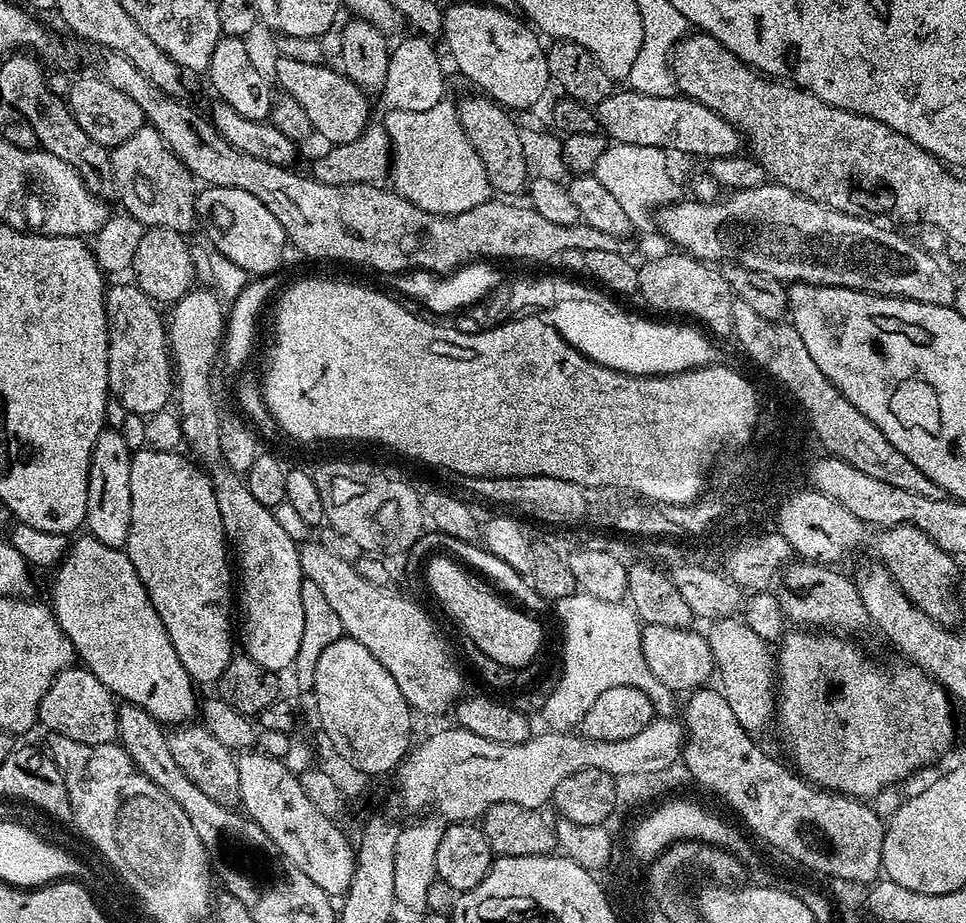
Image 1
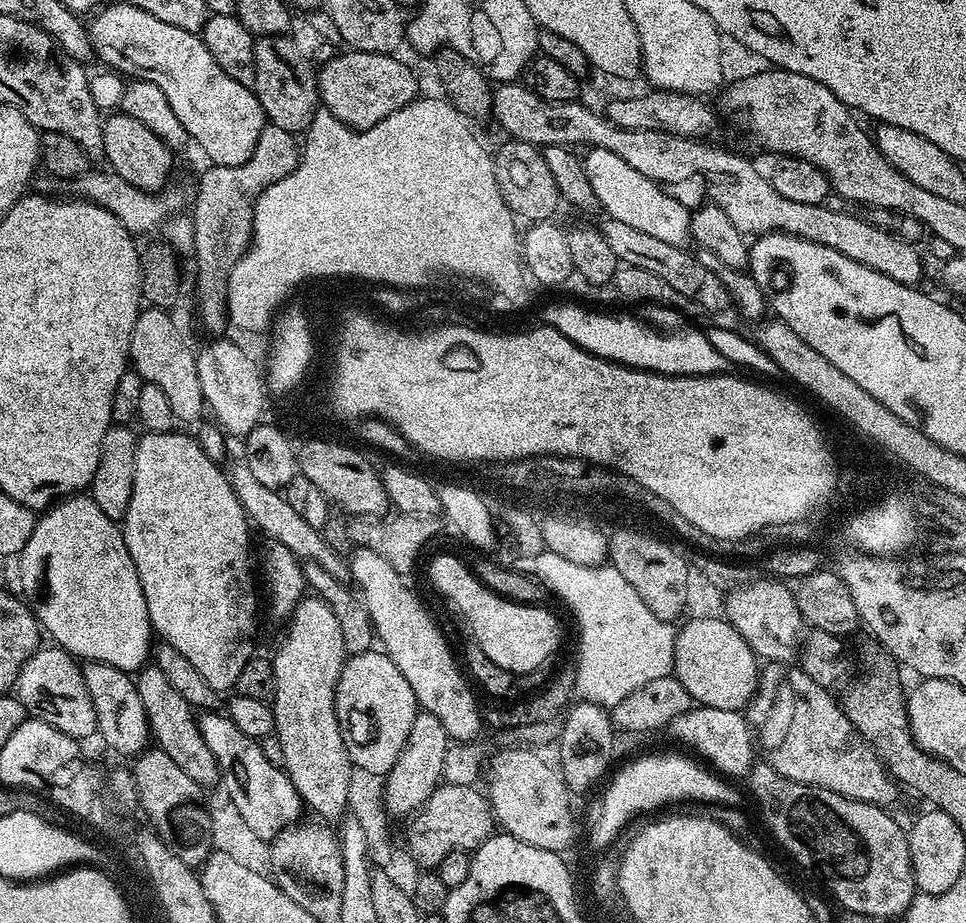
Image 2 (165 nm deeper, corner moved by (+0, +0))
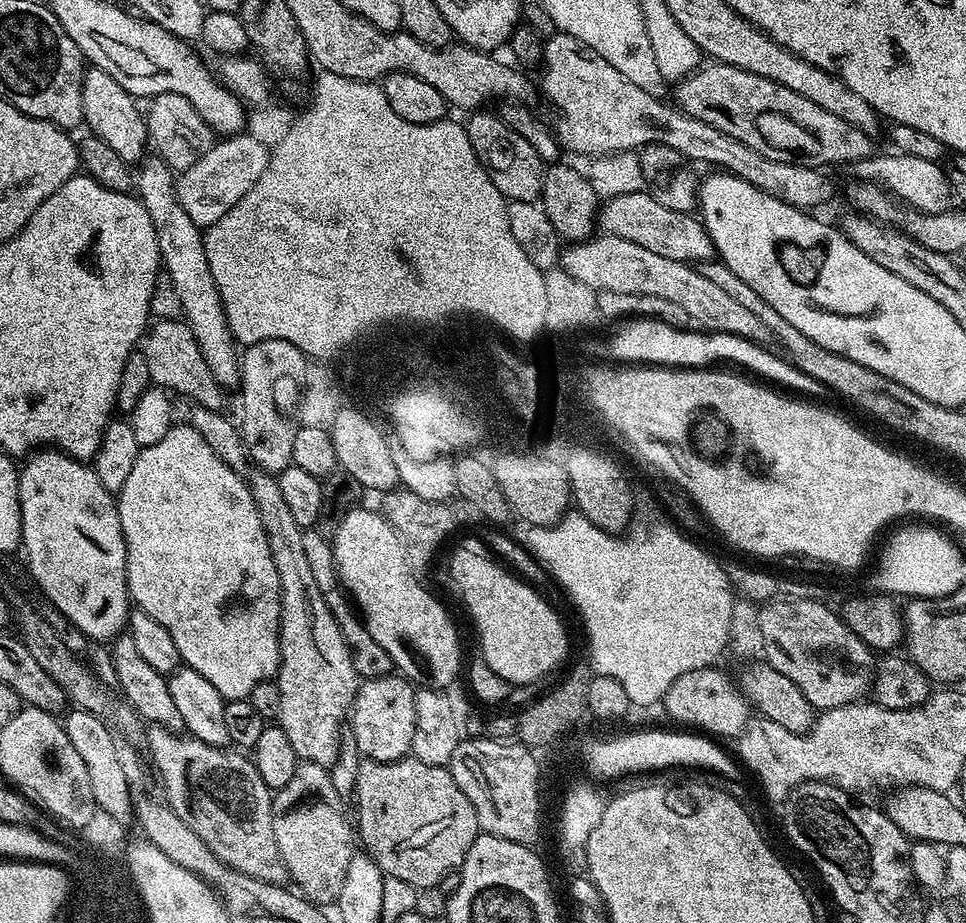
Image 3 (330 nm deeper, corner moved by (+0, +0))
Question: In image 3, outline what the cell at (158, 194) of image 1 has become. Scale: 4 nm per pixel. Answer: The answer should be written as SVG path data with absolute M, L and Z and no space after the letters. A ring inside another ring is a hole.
M89 67L84 73L82 82L82 110L84 124L91 135L106 142L106 145L115 150L127 164L135 165L144 159L150 148L148 139L148 122L142 108L137 101L128 95L106 70Z

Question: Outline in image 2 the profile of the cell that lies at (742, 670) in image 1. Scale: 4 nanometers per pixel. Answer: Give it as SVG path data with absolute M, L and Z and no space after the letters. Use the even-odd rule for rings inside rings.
M771 662L763 665L760 682L756 685L756 694L746 709L746 719L754 733L755 739L758 741L759 751L762 753L763 759L774 770L778 770L778 774L782 774L786 778L790 778L794 782L802 782L806 786L818 786L830 790L834 794L842 794L842 798L850 798L851 800L860 800L863 804L879 804L881 806L892 806L896 800L896 788L898 789L897 781L893 780L888 774L883 762L880 760L880 755L868 745L866 741L858 734L858 730L850 722L850 718L846 718L841 701L836 700L831 691L822 686L818 686L818 682L814 682L814 678L810 678L810 674L806 674L795 663L790 664L773 664Z

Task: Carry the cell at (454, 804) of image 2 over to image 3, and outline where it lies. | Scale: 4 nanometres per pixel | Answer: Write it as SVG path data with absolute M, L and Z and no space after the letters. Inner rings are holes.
M405 758L395 760L394 762L386 762L385 764L377 760L361 763L354 793L355 800L356 816L354 812L354 832L358 837L359 843L360 840L364 843L364 846L362 846L363 851L381 868L385 876L402 878L402 882L410 882L410 886L414 886L417 890L437 886L442 878L446 878L446 874L459 870L464 864L464 859L470 850L470 846L474 846L477 836L481 835L480 823L474 814L474 806L470 806L470 798L466 798L466 794L462 794L458 782L454 782L451 771L447 767L427 765L415 758Z

